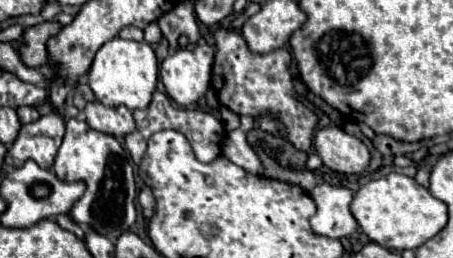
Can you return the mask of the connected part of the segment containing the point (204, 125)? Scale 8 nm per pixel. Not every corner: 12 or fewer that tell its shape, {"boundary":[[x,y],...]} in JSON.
{"boundary":[[159,89],[133,111],[125,147],[141,163],[149,137],[181,131],[197,159],[221,155],[223,123],[201,109],[173,107]]}

